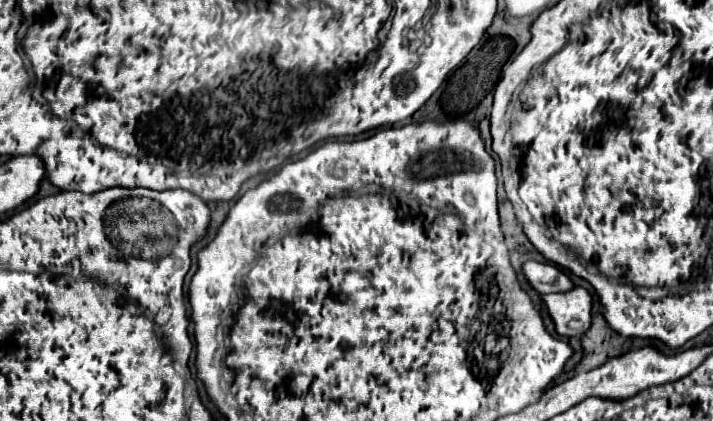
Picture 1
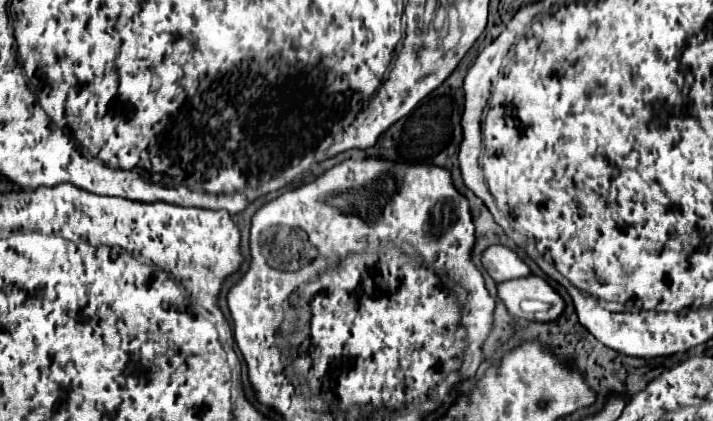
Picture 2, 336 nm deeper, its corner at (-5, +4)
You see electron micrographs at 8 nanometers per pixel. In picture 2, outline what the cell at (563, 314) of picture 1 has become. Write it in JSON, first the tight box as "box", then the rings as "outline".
{"box":[496,275,564,321],"outline":[[[528,275],[502,281],[496,283],[496,289],[508,313],[514,317],[522,317],[528,321],[552,321],[564,309],[562,297],[542,277]]]}

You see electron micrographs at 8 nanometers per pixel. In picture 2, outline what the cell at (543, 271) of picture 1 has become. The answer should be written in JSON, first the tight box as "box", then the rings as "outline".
{"box":[482,245,530,283],"outline":[[[504,245],[486,247],[486,251],[482,253],[482,265],[496,283],[530,275],[528,265],[522,259],[518,259],[518,255],[512,249]]]}

